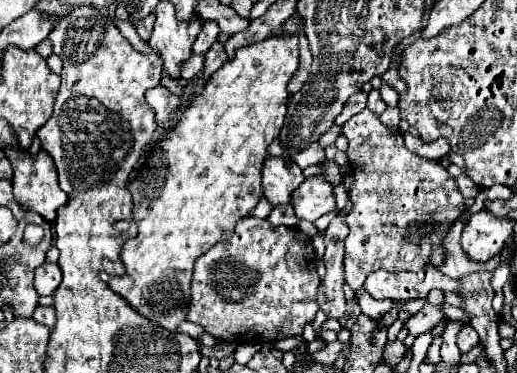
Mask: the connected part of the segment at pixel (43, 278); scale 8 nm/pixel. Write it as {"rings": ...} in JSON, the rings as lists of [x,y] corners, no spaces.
{"rings":[[[45,262],[37,268],[37,272],[35,272],[35,290],[41,296],[53,294],[57,290],[59,282],[61,282],[61,268],[57,264]]]}

